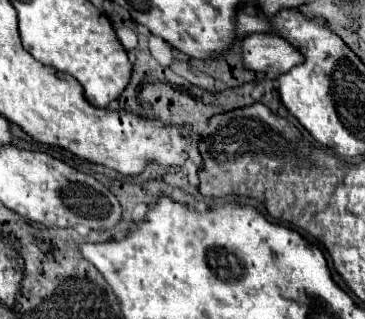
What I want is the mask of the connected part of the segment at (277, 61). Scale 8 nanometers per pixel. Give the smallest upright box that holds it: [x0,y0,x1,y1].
[242,34,304,74]

